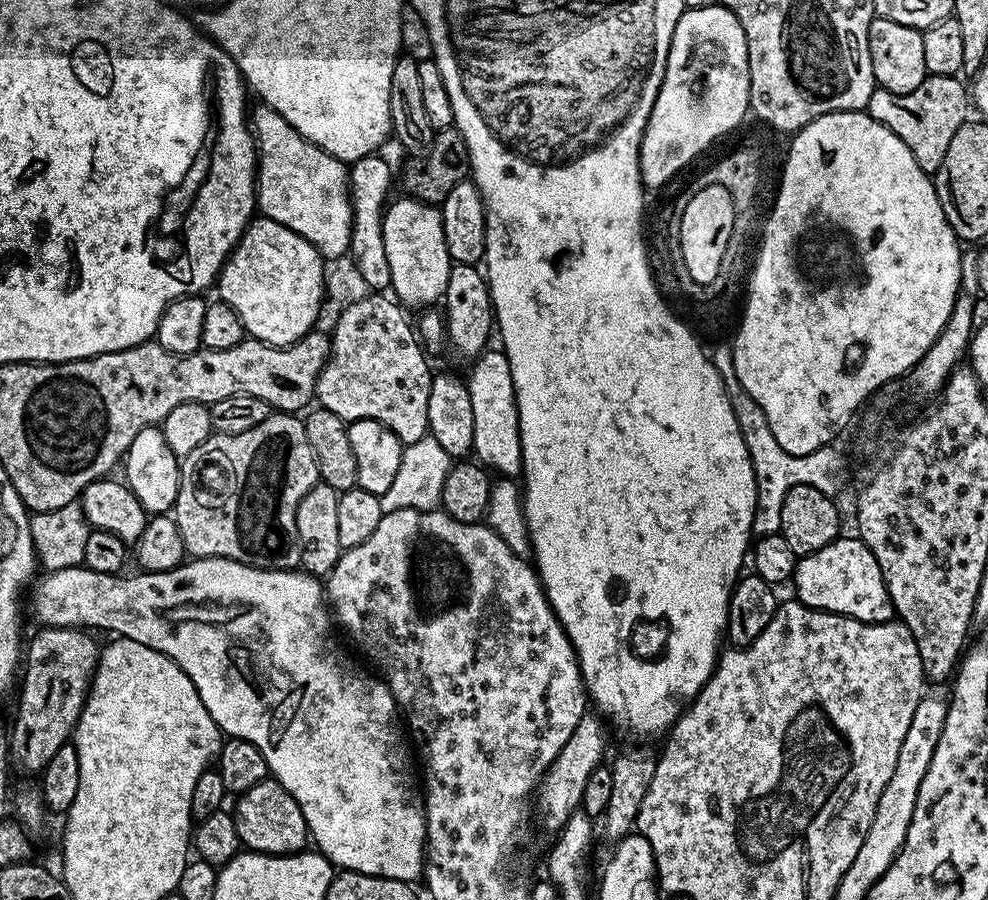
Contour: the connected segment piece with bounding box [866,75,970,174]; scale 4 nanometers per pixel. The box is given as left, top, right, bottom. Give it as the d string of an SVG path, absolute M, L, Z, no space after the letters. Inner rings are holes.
M927 75L922 86L918 86L918 90L910 90L910 94L894 94L885 88L876 87L866 111L879 124L902 138L902 142L906 142L906 150L914 154L914 162L918 162L924 172L934 174L938 166L942 166L942 158L946 158L946 149L954 139L958 126L969 119L968 108L970 112L970 92L963 79Z

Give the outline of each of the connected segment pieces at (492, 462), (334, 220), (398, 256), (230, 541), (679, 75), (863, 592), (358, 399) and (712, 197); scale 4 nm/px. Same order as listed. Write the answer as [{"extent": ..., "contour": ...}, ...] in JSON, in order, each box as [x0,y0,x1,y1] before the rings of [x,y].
[{"extent":[466,348,522,478],"contour":[[[488,348],[475,357],[466,383],[474,415],[473,453],[485,467],[498,470],[508,478],[517,477],[522,471],[520,427],[514,384],[509,360],[501,349]]]},{"extent":[250,103,352,261],"contour":[[[257,103],[251,109],[250,127],[256,137],[256,207],[259,215],[306,238],[325,261],[343,257],[351,246],[352,228],[349,169],[344,161],[302,138],[278,110],[265,104]]]},{"extent":[381,199,453,310],"contour":[[[393,199],[387,205],[381,226],[382,238],[385,239],[386,257],[390,264],[390,288],[395,299],[405,309],[420,310],[435,305],[443,297],[453,262],[446,250],[446,234],[442,234],[439,207],[423,204],[420,200],[403,199]]]},{"extent":[174,414,318,569],"contour":[[[273,414],[242,434],[213,434],[198,450],[180,460],[180,485],[174,519],[189,557],[209,560],[226,558],[255,568],[295,569],[300,562],[296,529],[298,502],[318,482],[314,454],[306,442],[303,419],[296,414]]]},{"extent":[640,3,749,189],"contour":[[[719,3],[685,10],[678,18],[666,74],[642,138],[640,176],[645,189],[662,187],[719,136],[738,127],[740,119],[749,115],[749,94],[746,34],[735,14]]]},{"extent":[795,538,894,624],"contour":[[[838,538],[833,544],[822,546],[822,550],[797,559],[795,599],[818,612],[833,612],[867,624],[888,623],[894,616],[892,603],[882,578],[882,570],[878,570],[878,562],[874,562],[874,554],[870,554],[860,539],[844,539]]]},{"extent":[315,294,434,445],"contour":[[[369,294],[360,301],[345,305],[330,333],[332,353],[316,383],[315,399],[319,407],[338,414],[338,418],[343,420],[382,422],[399,438],[401,444],[406,445],[428,435],[426,409],[430,406],[430,386],[434,372],[428,369],[428,360],[424,357],[426,352],[418,339],[413,321],[408,321],[404,315],[405,309],[388,294]]]},{"extent":[682,186,736,285],"contour":[[[706,186],[690,201],[686,202],[686,210],[682,212],[682,262],[686,262],[686,270],[690,272],[694,282],[708,285],[714,282],[721,269],[722,257],[725,256],[726,246],[729,245],[730,234],[733,233],[736,207],[734,198],[726,186]]]}]

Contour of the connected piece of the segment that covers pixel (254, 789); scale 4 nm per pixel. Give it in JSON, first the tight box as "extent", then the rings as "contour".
{"extent":[234,778,309,856],"contour":[[[275,778],[258,782],[258,786],[250,786],[250,790],[239,793],[237,800],[240,801],[234,807],[236,829],[245,849],[265,852],[267,856],[290,856],[309,847],[306,818],[302,818],[302,810],[296,799]]]}

